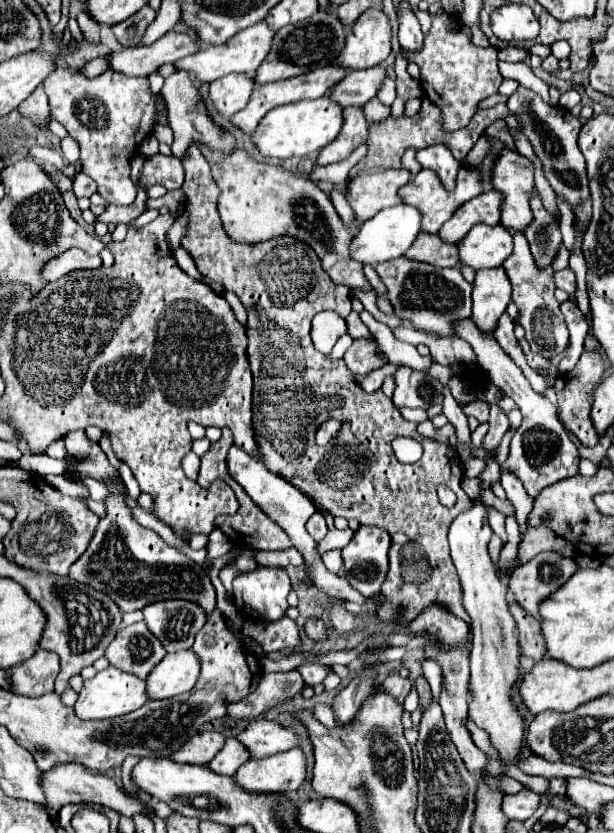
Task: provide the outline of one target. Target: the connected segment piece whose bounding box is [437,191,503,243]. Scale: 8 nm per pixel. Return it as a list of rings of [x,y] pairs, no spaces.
[[[497,191],[477,195],[475,199],[463,203],[463,207],[459,207],[459,211],[447,223],[443,223],[437,235],[445,243],[457,243],[459,239],[463,239],[463,235],[467,235],[467,231],[475,223],[485,223],[489,227],[495,227],[499,223],[501,199],[503,197]]]

